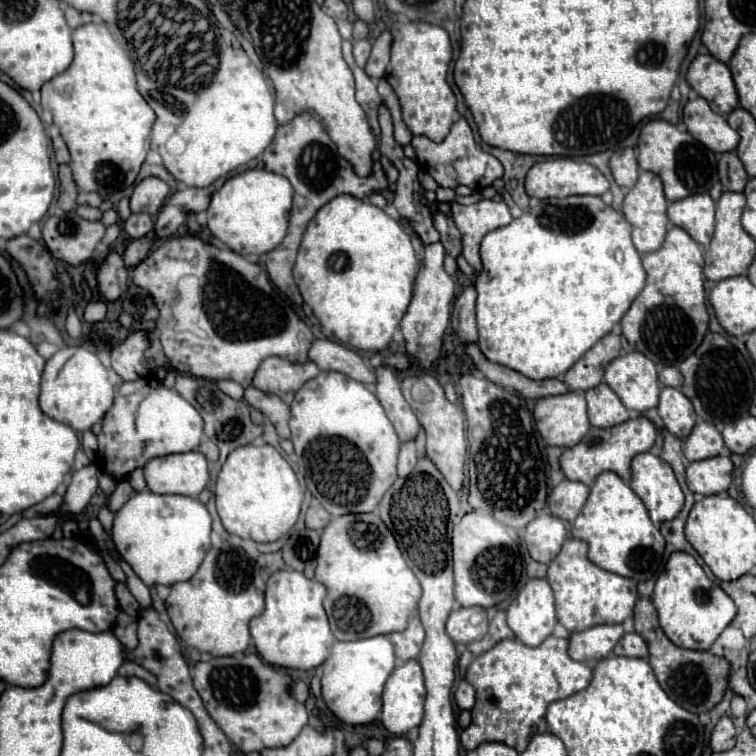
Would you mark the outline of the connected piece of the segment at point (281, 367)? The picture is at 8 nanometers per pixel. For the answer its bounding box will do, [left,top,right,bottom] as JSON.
[252,358,318,404]

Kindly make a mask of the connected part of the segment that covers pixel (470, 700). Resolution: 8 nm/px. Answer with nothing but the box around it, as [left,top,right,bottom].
[454,680,474,710]

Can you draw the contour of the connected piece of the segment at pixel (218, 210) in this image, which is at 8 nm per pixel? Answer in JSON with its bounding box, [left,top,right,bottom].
[208,168,292,254]

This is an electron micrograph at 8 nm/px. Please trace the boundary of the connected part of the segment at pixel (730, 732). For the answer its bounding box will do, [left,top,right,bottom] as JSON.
[710,716,736,752]

